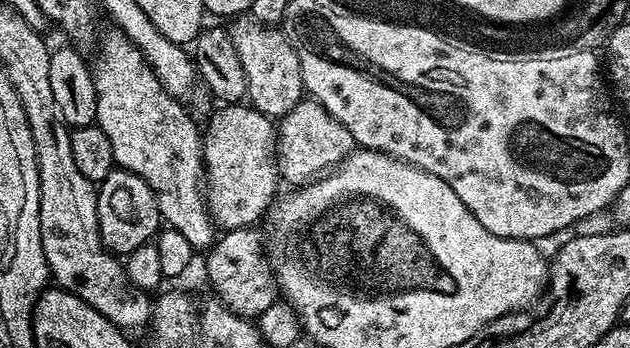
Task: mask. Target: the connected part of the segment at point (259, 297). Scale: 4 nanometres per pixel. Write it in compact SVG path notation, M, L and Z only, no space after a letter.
M256 227L230 228L225 236L214 243L205 260L205 272L209 275L209 284L214 288L216 299L226 304L235 314L246 318L256 318L271 305L278 303L279 289L275 273L267 255L263 236Z

